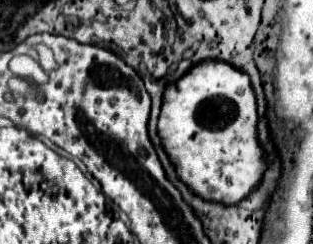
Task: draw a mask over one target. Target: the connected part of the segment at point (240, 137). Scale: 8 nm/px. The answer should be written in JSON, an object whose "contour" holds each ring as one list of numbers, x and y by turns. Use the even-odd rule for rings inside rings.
{"contour":[[205,61,201,69,193,69,193,73,189,73,189,77,181,77,177,85,169,85,159,117,159,135,181,181,185,181,197,195,211,201,235,205,245,197,245,193,249,193,249,189,253,189,253,185,257,185,265,171,263,151,257,141,257,105,251,81,245,73,221,61]]}

